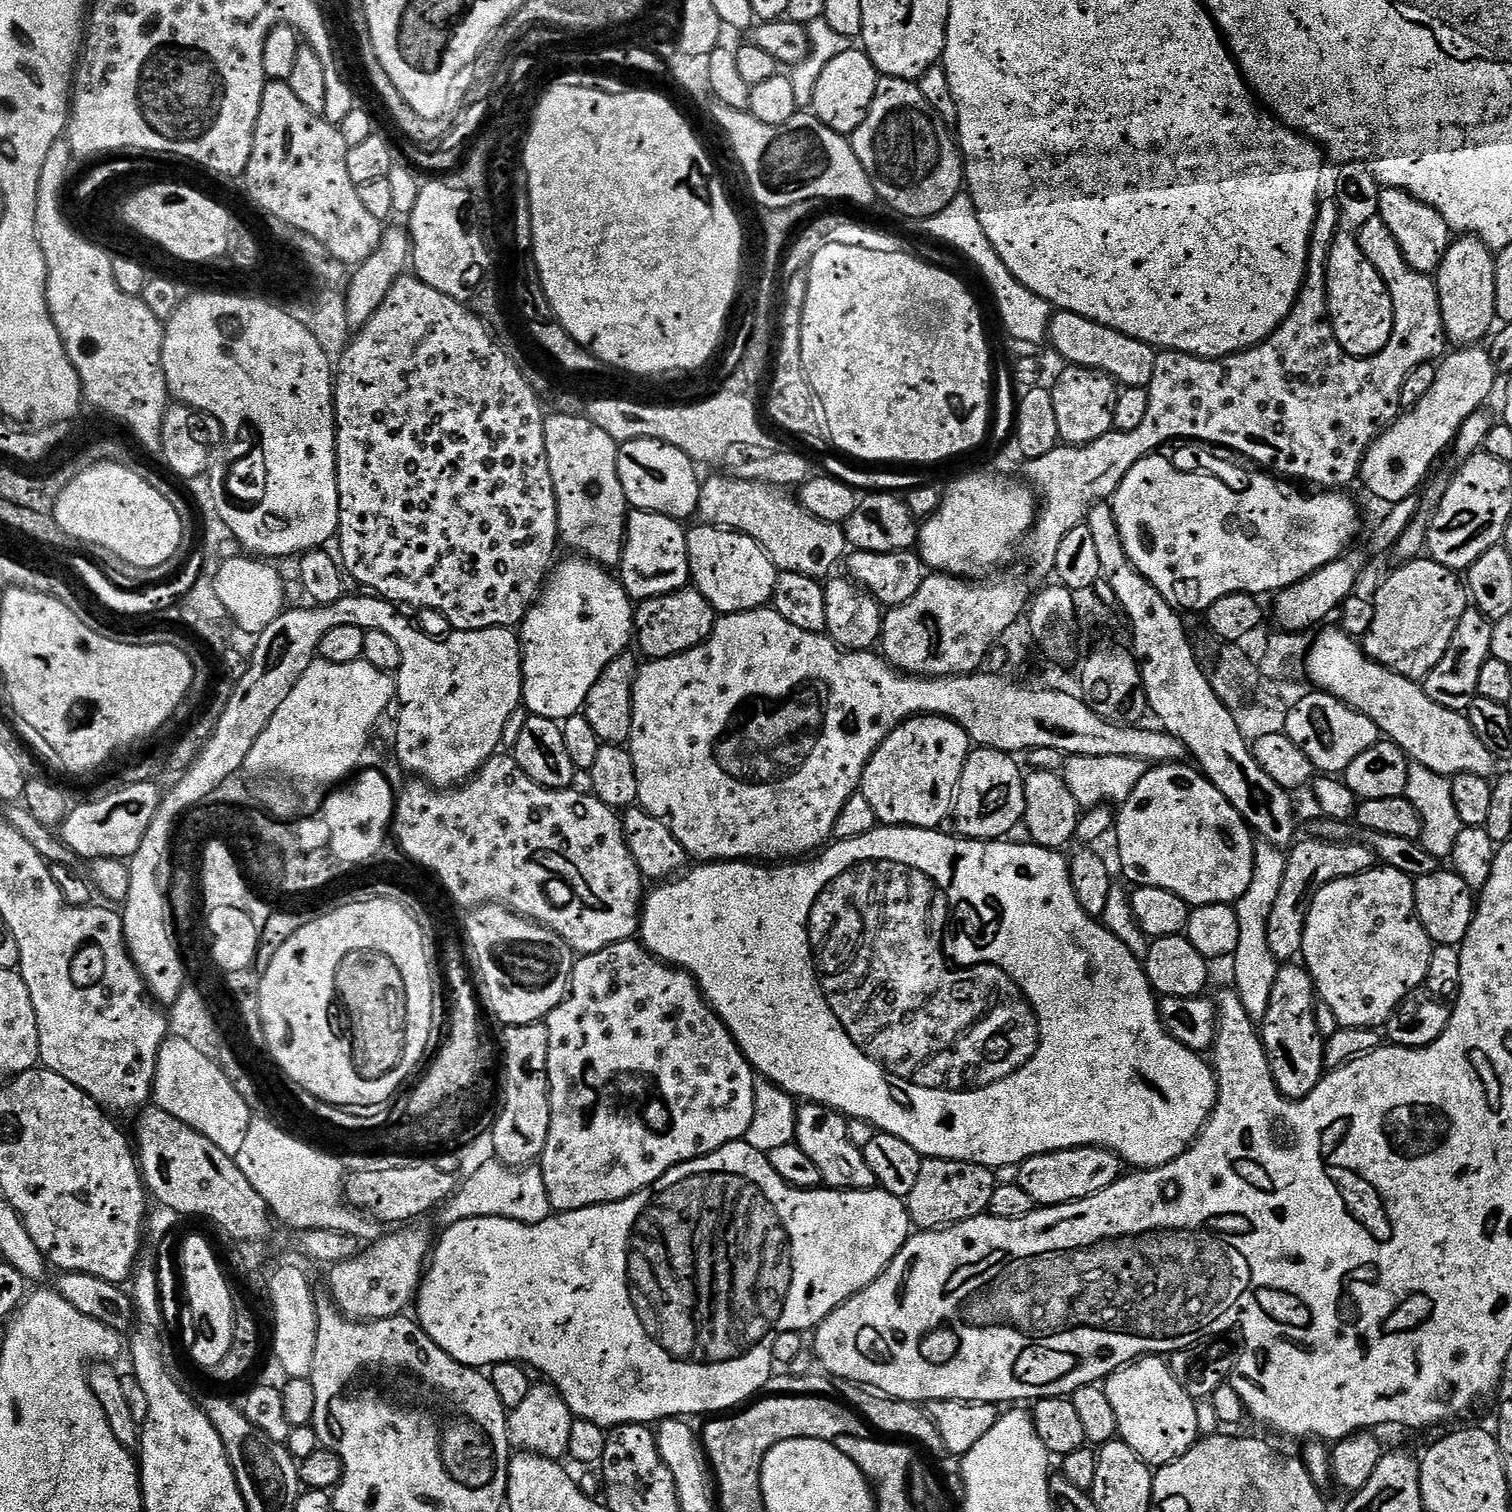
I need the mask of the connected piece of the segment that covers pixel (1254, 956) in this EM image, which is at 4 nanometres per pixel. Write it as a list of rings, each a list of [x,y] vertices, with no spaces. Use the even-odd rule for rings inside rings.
[[[1263,842],[1257,843],[1250,890],[1246,890],[1246,894],[1242,894],[1242,898],[1234,905],[1239,929],[1237,950],[1230,957],[1232,976],[1236,979],[1234,990],[1242,998],[1242,1006],[1246,1006],[1246,1014],[1250,1014],[1257,1022],[1263,1021],[1270,1006],[1270,990],[1274,990],[1274,978],[1281,967],[1270,950],[1268,919],[1270,910],[1274,910],[1274,902],[1278,902],[1278,890],[1282,890],[1282,878],[1286,874],[1287,865],[1285,849]]]

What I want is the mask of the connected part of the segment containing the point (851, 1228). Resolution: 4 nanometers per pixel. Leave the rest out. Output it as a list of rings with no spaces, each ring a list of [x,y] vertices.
[[[736,1140],[732,1144],[727,1144],[718,1150],[714,1150],[708,1156],[700,1156],[697,1160],[691,1160],[685,1164],[674,1166],[662,1178],[658,1178],[658,1182],[654,1182],[649,1188],[644,1188],[641,1192],[636,1192],[633,1196],[628,1196],[624,1200],[619,1200],[617,1204],[599,1204],[598,1206],[590,1206],[582,1210],[558,1212],[551,1216],[547,1216],[545,1220],[537,1224],[523,1224],[517,1220],[498,1218],[497,1216],[466,1218],[462,1222],[454,1222],[453,1224],[447,1225],[443,1231],[444,1233],[438,1236],[434,1247],[431,1249],[430,1263],[423,1273],[420,1287],[414,1301],[414,1309],[416,1308],[414,1316],[420,1327],[423,1328],[424,1333],[426,1333],[446,1355],[450,1358],[454,1358],[460,1364],[465,1364],[468,1368],[488,1370],[493,1366],[499,1366],[501,1364],[515,1365],[517,1362],[527,1366],[529,1369],[537,1368],[537,1370],[545,1376],[542,1376],[543,1379],[547,1381],[549,1385],[552,1385],[552,1387],[559,1392],[561,1398],[565,1400],[565,1404],[572,1412],[573,1417],[585,1420],[586,1422],[594,1422],[599,1428],[605,1430],[615,1430],[624,1424],[647,1424],[652,1426],[661,1420],[693,1418],[692,1416],[700,1416],[703,1412],[724,1414],[729,1410],[739,1409],[741,1405],[744,1404],[742,1403],[743,1400],[746,1400],[745,1402],[751,1401],[753,1397],[760,1394],[755,1394],[755,1392],[762,1391],[763,1388],[767,1386],[768,1379],[772,1376],[772,1368],[774,1369],[772,1355],[774,1354],[774,1342],[776,1339],[782,1334],[790,1334],[791,1332],[804,1334],[807,1333],[807,1328],[809,1328],[809,1330],[819,1328],[821,1322],[823,1322],[834,1309],[845,1304],[850,1298],[854,1298],[862,1290],[869,1288],[890,1266],[890,1262],[894,1262],[894,1258],[902,1250],[904,1243],[908,1241],[909,1236],[913,1235],[914,1225],[912,1219],[908,1217],[907,1203],[905,1203],[901,1197],[890,1194],[885,1188],[877,1186],[868,1188],[864,1192],[853,1192],[851,1190],[841,1190],[839,1188],[829,1188],[827,1186],[818,1188],[792,1188],[790,1185],[786,1184],[782,1178],[778,1178],[774,1166],[770,1166],[770,1162],[765,1153],[754,1150],[754,1146],[744,1143],[743,1140]]]

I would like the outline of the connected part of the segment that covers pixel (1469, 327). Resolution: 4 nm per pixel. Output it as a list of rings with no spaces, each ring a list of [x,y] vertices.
[[[1464,234],[1453,239],[1452,245],[1446,250],[1446,258],[1442,258],[1442,266],[1434,274],[1434,279],[1442,306],[1444,333],[1453,345],[1479,345],[1483,341],[1480,339],[1493,331],[1497,323],[1494,300],[1495,270],[1496,258],[1493,249],[1474,235]]]

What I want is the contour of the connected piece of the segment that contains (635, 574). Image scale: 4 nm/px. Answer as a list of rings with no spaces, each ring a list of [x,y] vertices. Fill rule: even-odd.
[[[629,511],[628,528],[624,531],[624,549],[618,565],[618,579],[633,602],[674,594],[689,587],[692,575],[685,525],[672,516],[663,516],[657,512]]]

